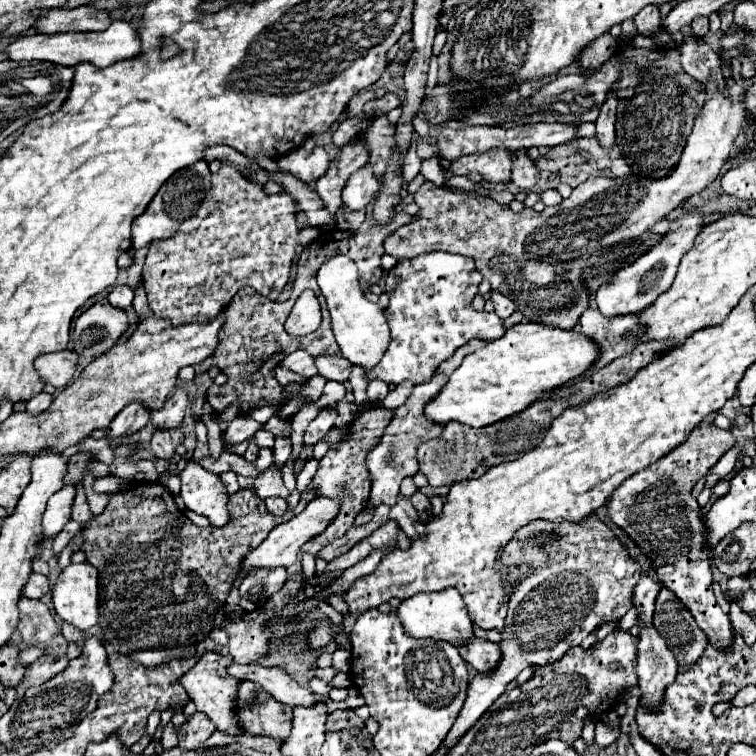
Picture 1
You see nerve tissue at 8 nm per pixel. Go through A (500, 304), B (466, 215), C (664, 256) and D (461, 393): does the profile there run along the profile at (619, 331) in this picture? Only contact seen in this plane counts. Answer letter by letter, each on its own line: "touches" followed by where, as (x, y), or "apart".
A: apart
B: touches (581, 314)
C: touches (611, 316)
D: touches (595, 342)

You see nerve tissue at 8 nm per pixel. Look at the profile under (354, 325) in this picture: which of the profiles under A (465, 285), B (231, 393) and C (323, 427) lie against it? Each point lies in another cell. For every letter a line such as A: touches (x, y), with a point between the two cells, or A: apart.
A: touches (389, 341)
B: touches (339, 349)
C: apart

